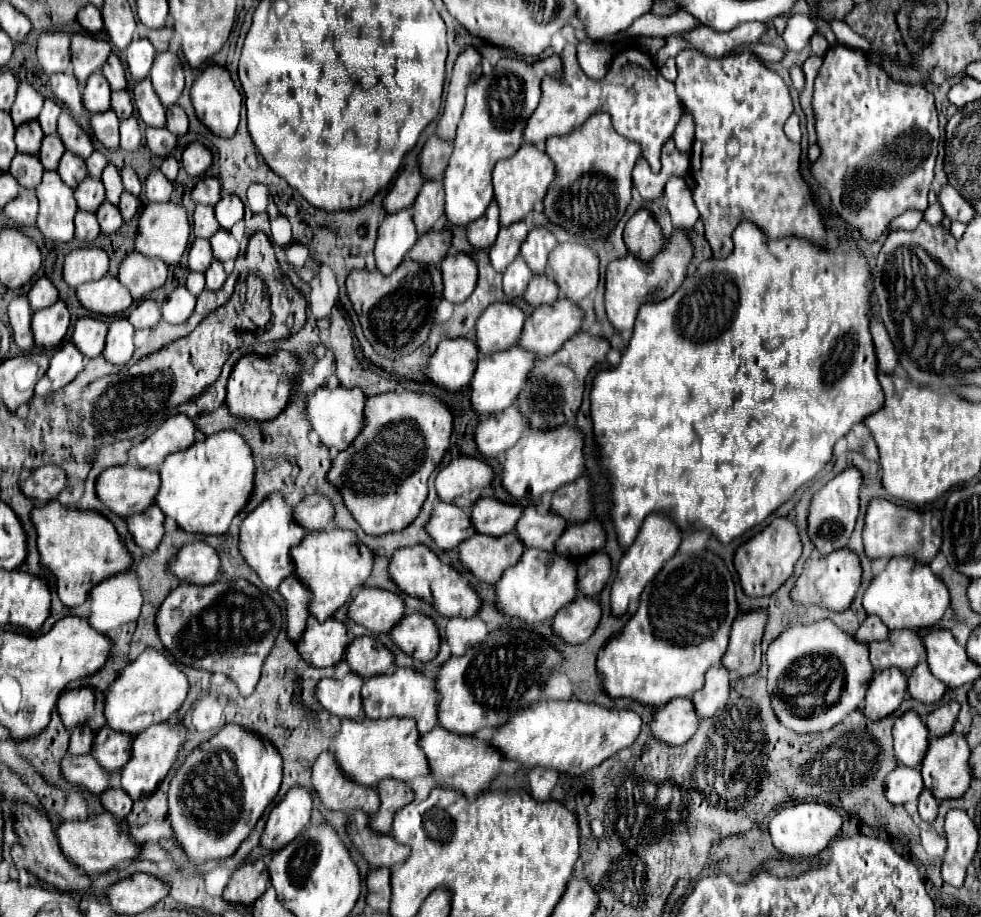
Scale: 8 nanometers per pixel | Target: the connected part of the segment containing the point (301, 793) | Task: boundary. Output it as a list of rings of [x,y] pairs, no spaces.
[[[293,785],[293,789],[289,789],[281,803],[271,811],[265,831],[261,835],[261,845],[277,851],[289,841],[293,841],[309,823],[311,809],[313,791],[309,787]]]

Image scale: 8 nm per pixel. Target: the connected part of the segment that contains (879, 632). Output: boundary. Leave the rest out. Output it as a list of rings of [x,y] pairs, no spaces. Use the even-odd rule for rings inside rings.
[[[867,615],[863,625],[859,627],[859,631],[855,633],[855,639],[861,643],[885,641],[885,637],[889,637],[889,629],[885,629],[885,623],[881,623],[881,619],[873,617],[873,615]]]

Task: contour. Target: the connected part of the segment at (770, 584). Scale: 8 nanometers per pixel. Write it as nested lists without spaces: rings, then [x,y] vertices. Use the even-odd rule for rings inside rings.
[[[775,517],[763,531],[759,531],[753,539],[745,541],[735,553],[735,569],[739,573],[739,581],[743,591],[749,597],[763,597],[777,591],[791,575],[793,567],[799,561],[803,551],[799,527],[793,517]]]

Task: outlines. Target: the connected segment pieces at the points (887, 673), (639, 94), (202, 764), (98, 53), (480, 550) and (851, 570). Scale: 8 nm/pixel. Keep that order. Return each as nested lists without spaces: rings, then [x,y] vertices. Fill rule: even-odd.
[[[883,669],[875,673],[863,705],[865,715],[869,719],[881,719],[897,711],[907,695],[907,679],[909,675],[901,673],[901,669]]]
[[[565,47],[561,53],[563,77],[543,77],[541,81],[541,103],[529,117],[525,127],[525,141],[531,145],[543,145],[551,135],[567,135],[579,129],[593,113],[605,111],[613,119],[613,127],[619,135],[641,145],[643,157],[649,161],[651,169],[661,169],[661,147],[675,133],[677,121],[683,115],[681,99],[675,93],[675,85],[667,81],[653,59],[639,49],[625,49],[615,55],[609,73],[603,79],[591,79],[583,73],[577,63],[575,47]]]
[[[227,723],[217,735],[209,741],[201,743],[177,769],[177,775],[169,787],[169,815],[167,819],[173,825],[175,839],[189,855],[195,865],[201,865],[209,859],[225,859],[237,851],[241,841],[251,833],[267,805],[275,799],[281,787],[281,771],[283,759],[273,743],[265,737],[257,737],[257,733],[249,733],[241,729],[237,723]]]
[[[77,31],[71,37],[71,61],[73,61],[73,75],[77,77],[79,85],[83,87],[91,73],[101,71],[107,57],[111,55],[111,43],[99,37],[93,37],[85,31]]]
[[[483,533],[459,545],[459,559],[465,569],[475,573],[485,583],[497,583],[503,571],[515,565],[525,551],[517,533],[505,537],[485,537]]]
[[[849,547],[839,549],[837,553],[829,553],[825,557],[817,557],[817,551],[815,551],[807,559],[803,573],[799,575],[799,579],[793,587],[791,597],[795,603],[801,603],[801,605],[817,603],[817,605],[833,609],[833,611],[843,611],[851,605],[851,601],[853,601],[853,597],[861,585],[861,577],[863,577],[863,569],[861,569],[859,557]]]

